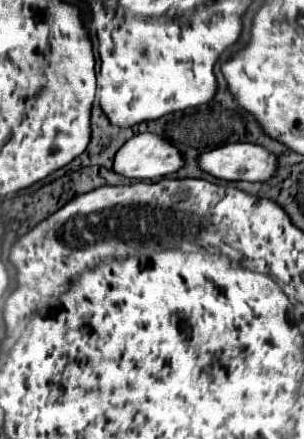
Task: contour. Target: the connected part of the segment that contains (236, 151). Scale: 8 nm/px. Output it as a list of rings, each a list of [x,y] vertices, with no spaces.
[[[237,142],[199,156],[199,164],[205,172],[221,180],[267,182],[277,174],[279,158],[263,146]]]

